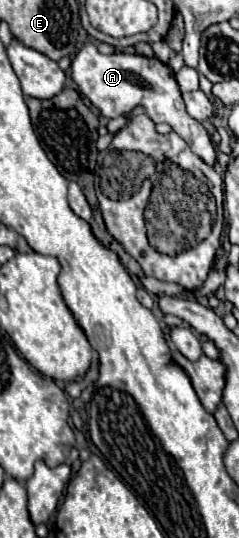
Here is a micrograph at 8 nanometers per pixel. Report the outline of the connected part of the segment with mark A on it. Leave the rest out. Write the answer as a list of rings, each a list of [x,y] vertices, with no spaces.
[[[86,43],[72,61],[72,79],[80,87],[80,93],[86,95],[104,117],[120,117],[136,105],[142,105],[154,123],[168,123],[204,163],[216,163],[216,149],[208,131],[186,113],[174,73],[160,59],[128,53],[102,55],[94,43]]]

